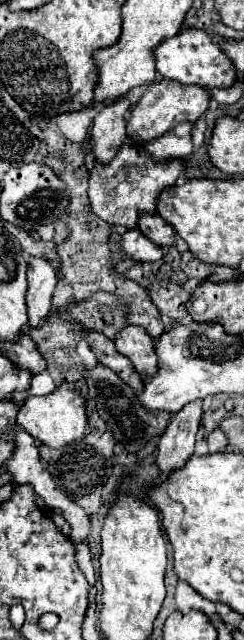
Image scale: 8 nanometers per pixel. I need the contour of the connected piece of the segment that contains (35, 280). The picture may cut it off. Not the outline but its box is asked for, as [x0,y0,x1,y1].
[26,256,56,326]

